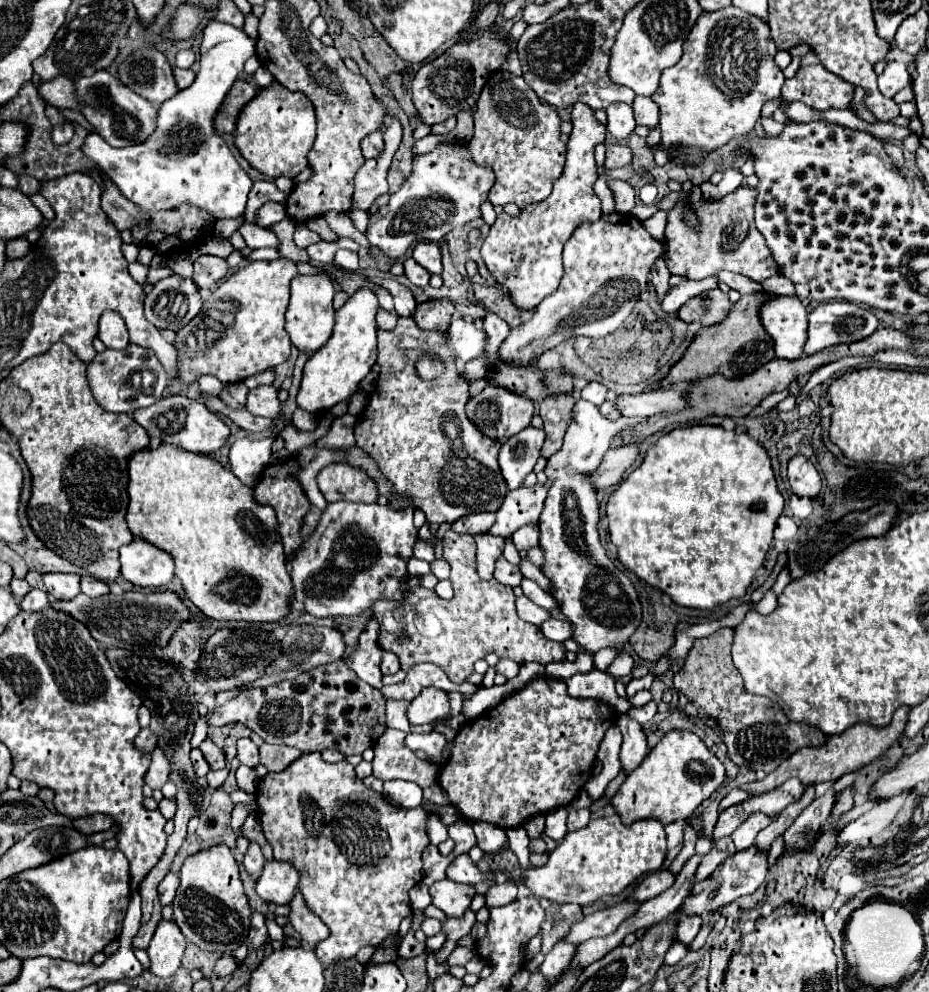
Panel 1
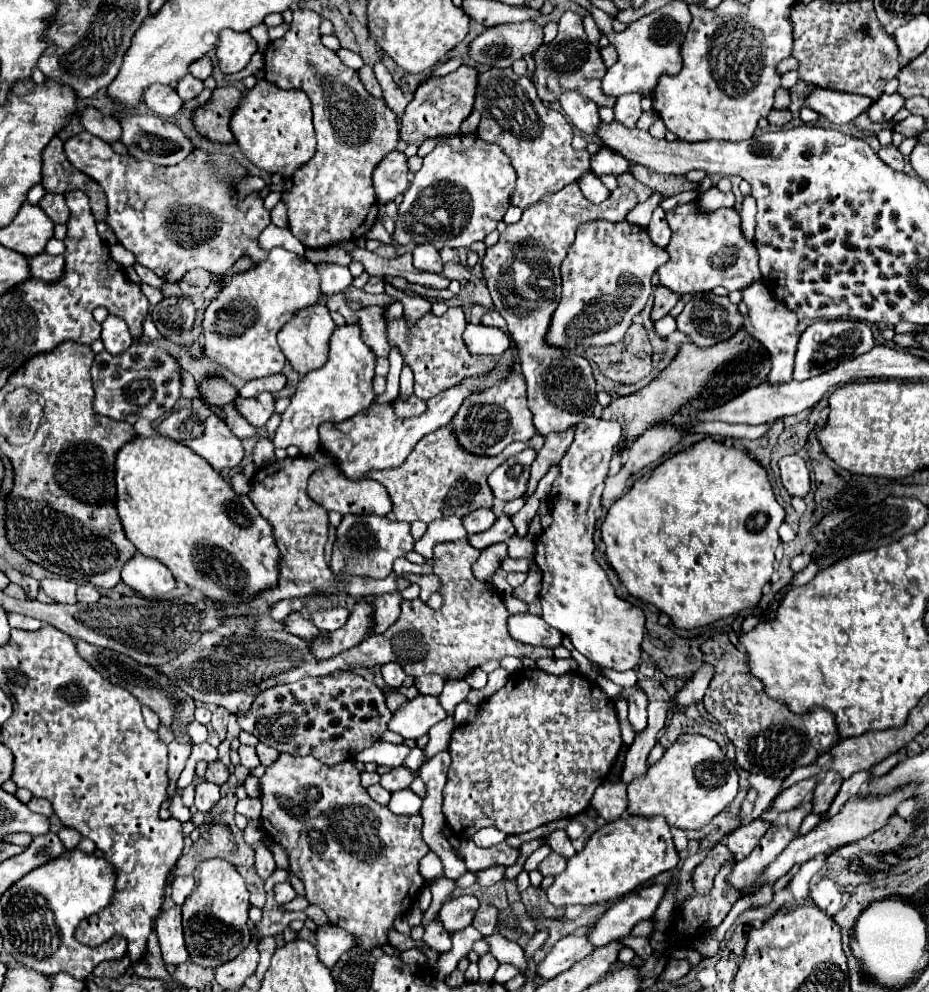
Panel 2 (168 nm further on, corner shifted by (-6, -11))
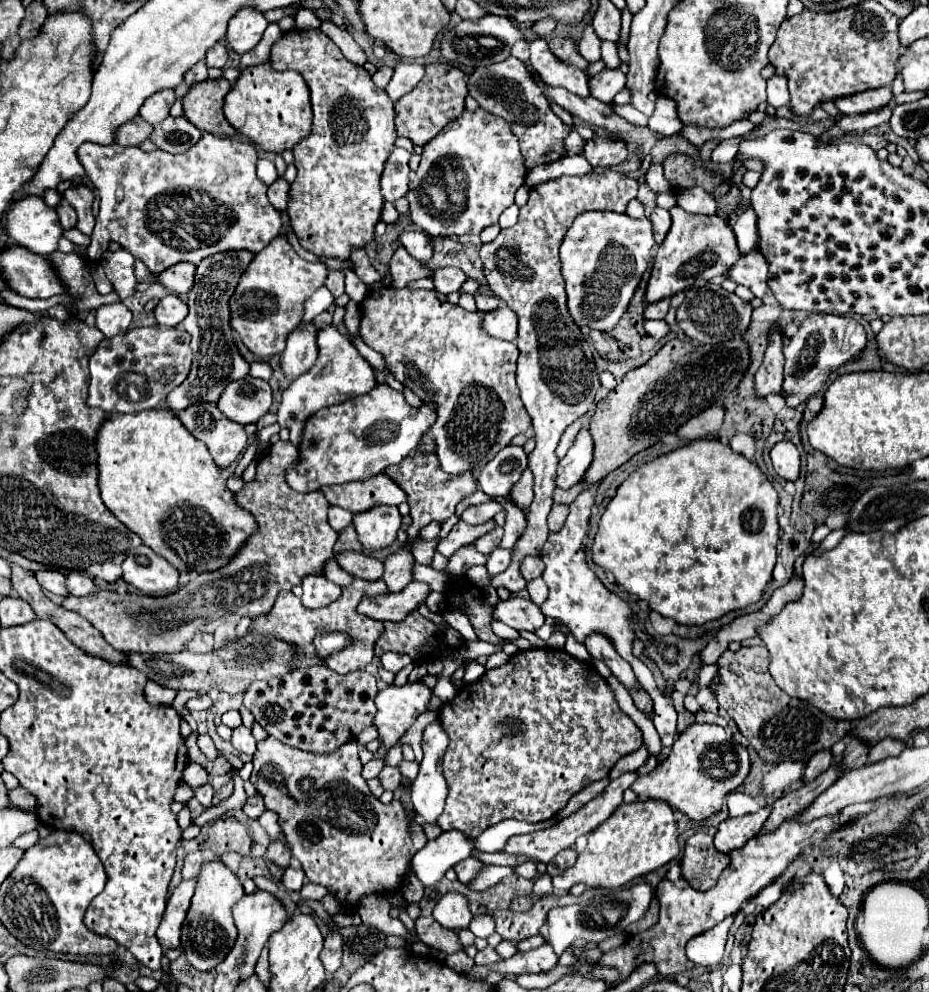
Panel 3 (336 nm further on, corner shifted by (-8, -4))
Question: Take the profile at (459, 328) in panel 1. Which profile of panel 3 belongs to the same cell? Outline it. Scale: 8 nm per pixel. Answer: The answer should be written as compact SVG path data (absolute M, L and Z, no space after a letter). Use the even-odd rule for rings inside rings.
M502 301L494 311L488 311L484 315L482 327L492 337L498 337L504 341L514 341L516 331L518 331L518 319L516 319L516 313Z

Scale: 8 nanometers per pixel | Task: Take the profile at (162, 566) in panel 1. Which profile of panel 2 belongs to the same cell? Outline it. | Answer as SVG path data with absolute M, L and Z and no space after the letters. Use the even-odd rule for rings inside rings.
M136 552L122 570L122 582L144 598L158 598L176 588L174 576L156 558Z

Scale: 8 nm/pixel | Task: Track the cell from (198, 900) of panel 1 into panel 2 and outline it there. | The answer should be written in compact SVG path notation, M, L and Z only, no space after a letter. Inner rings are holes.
M220 858L204 860L194 870L196 888L186 898L182 906L182 926L184 940L190 952L190 960L204 968L216 968L234 960L250 944L250 926L248 926L248 888L238 870Z

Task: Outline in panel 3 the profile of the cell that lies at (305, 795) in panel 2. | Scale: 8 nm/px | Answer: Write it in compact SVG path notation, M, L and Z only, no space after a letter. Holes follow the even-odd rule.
M268 735L264 741L256 743L252 763L254 769L250 775L250 783L264 797L266 807L278 813L278 823L284 831L286 843L292 855L300 861L308 881L324 885L332 895L338 897L338 901L342 901L342 905L348 907L356 907L358 901L366 895L394 891L402 885L406 877L408 859L418 849L422 849L422 845L426 843L426 835L418 823L408 829L406 813L400 801L384 805L370 793L366 781L360 775L362 763L358 759L358 745L354 739L346 745L340 745L332 753L314 755L284 745Z

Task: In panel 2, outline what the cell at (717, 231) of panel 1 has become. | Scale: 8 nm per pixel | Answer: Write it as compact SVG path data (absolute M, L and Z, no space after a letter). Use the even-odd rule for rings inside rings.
M688 202L668 210L666 220L672 230L672 240L666 246L670 260L658 268L662 286L676 294L708 292L716 286L734 292L762 280L756 246L742 234L742 220L734 208L702 212L694 202Z

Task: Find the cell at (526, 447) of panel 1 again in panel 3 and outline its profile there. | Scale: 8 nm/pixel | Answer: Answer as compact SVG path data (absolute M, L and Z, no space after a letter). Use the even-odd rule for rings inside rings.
M508 445L500 449L492 461L486 463L482 473L478 475L478 485L488 497L506 497L522 477L526 467L528 459L524 449Z

